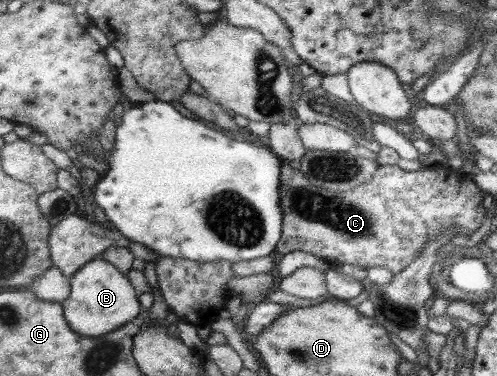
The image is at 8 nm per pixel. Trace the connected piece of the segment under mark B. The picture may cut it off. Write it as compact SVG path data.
M100 257L88 261L70 280L70 294L62 301L64 318L70 328L82 336L102 336L108 334L130 320L138 320L140 302L138 293L114 265Z

